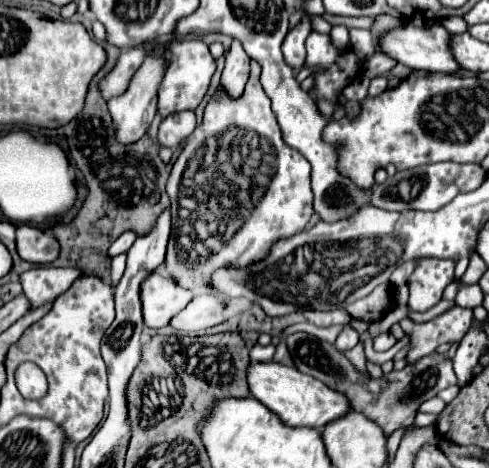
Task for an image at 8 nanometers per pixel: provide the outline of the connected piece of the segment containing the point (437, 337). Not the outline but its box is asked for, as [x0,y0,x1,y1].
[400,304,472,364]

